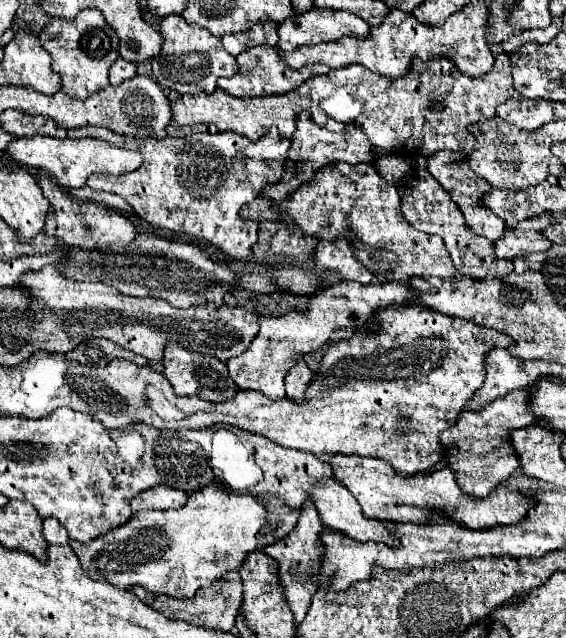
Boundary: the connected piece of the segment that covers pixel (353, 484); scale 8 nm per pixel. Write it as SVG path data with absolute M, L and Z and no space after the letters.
M330 455L330 467L332 477L346 485L346 489L356 497L356 501L362 507L362 513L366 519L378 519L378 521L418 521L430 507L438 507L442 511L450 511L458 523L466 523L466 527L474 529L486 529L492 525L512 525L518 523L530 505L534 503L528 495L520 491L510 491L508 487L496 487L492 495L474 499L460 491L458 483L454 481L454 475L448 467L432 471L432 473L418 473L418 475L396 475L396 471L378 461L358 455Z

